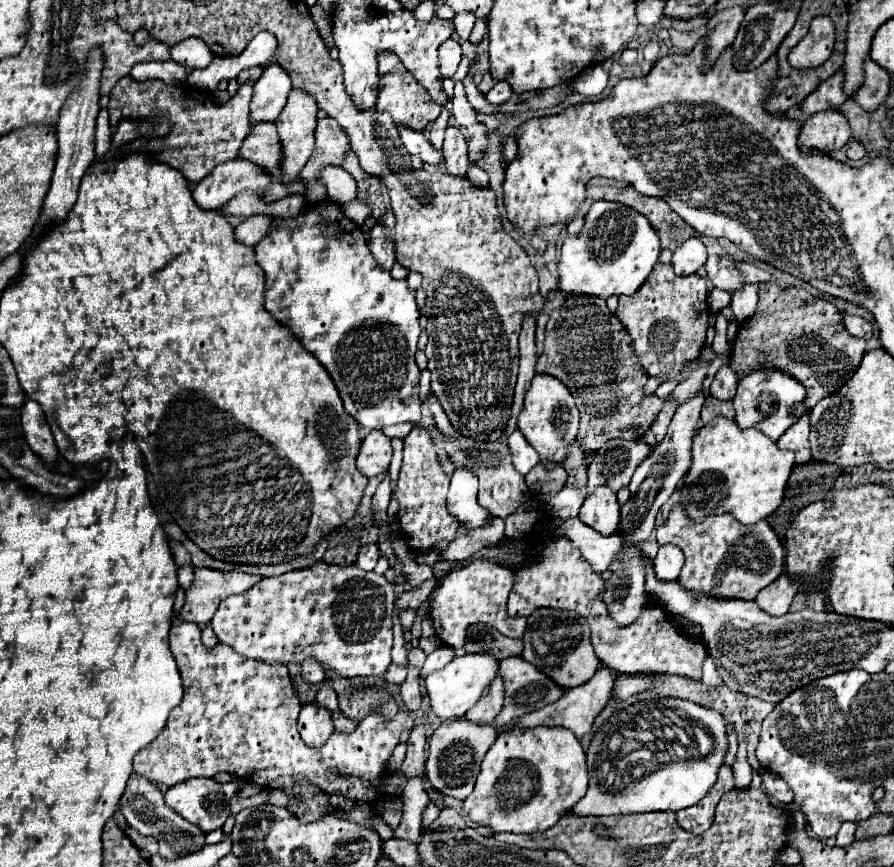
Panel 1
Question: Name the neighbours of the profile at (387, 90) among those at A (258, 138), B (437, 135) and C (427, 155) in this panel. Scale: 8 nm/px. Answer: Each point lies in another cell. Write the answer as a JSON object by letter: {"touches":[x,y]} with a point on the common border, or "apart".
{"A":"apart","B":{"touches":[433,120]},"C":{"touches":[411,129]}}

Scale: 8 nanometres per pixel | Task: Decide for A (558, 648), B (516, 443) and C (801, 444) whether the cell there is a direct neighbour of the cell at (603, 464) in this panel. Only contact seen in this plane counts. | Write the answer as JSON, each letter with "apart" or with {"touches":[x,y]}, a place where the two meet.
{"A":"apart","B":"apart","C":"apart"}

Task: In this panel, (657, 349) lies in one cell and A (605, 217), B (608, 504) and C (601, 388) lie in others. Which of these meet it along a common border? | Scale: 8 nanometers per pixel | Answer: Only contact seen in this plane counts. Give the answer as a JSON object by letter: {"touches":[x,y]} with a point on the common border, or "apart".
{"A":{"touches":[641,284]},"B":"apart","C":{"touches":[639,360]}}

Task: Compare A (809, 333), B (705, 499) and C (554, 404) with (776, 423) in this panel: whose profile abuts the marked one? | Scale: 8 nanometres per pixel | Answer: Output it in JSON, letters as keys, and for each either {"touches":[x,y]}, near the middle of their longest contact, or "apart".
{"A":{"touches":[783,371]},"B":{"touches":[756,428]},"C":"apart"}

